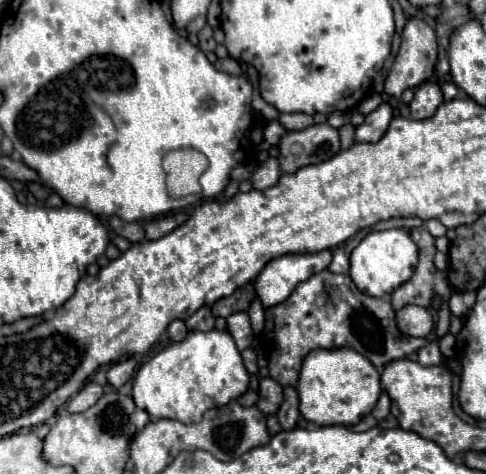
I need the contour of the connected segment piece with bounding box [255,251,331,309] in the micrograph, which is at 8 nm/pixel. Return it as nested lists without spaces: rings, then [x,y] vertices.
[[[331,251],[307,253],[307,255],[283,255],[271,259],[265,269],[255,279],[255,291],[263,307],[273,307],[283,303],[295,285],[311,275],[327,269],[331,263]]]

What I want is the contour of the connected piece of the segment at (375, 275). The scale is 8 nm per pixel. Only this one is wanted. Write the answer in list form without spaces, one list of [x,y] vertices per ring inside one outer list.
[[[385,229],[369,233],[351,253],[351,279],[359,291],[371,297],[383,297],[403,285],[415,269],[417,245],[405,229]]]

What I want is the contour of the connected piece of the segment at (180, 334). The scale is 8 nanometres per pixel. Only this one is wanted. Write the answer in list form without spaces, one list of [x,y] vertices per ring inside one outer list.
[[[173,321],[167,329],[167,335],[169,335],[169,341],[183,341],[185,335],[187,335],[187,327],[183,321]]]

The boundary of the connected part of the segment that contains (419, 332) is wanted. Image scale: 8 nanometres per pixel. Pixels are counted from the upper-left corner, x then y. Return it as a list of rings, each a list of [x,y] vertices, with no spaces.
[[[407,305],[397,311],[397,327],[411,337],[427,337],[433,329],[433,319],[425,307]]]

